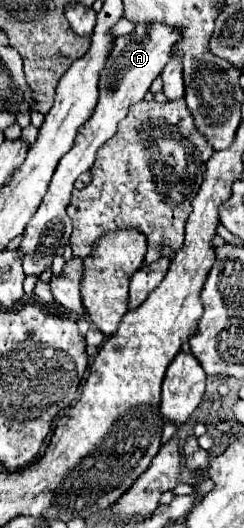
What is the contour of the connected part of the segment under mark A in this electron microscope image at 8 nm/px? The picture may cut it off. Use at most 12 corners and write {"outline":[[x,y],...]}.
{"outline":[[178,31],[116,39],[98,105],[60,159],[22,235],[26,275],[64,251],[66,203],[128,107],[170,61]]}

